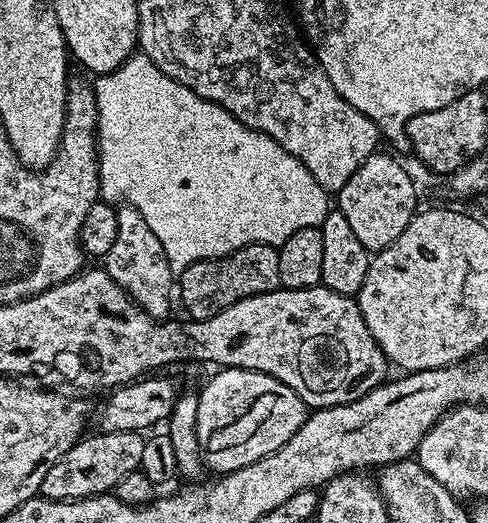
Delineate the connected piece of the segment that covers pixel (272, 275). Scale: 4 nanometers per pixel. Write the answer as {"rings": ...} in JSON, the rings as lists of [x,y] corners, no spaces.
{"rings":[[[249,244],[219,260],[192,262],[176,280],[176,296],[182,299],[190,320],[212,318],[232,302],[252,298],[256,294],[275,292],[280,287],[280,258],[273,244]]]}

